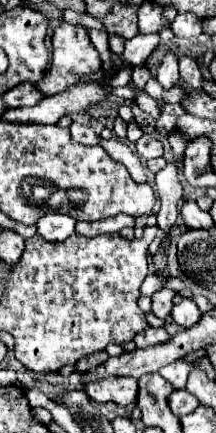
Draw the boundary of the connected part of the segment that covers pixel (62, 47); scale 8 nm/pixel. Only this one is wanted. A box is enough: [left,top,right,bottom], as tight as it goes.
[38,22,102,96]

